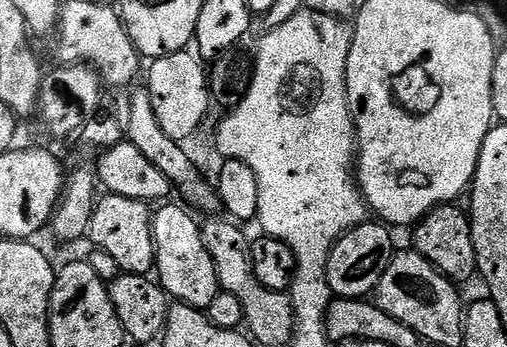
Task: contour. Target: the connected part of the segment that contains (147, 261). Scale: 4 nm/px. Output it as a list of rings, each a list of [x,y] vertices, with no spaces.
[[[115,193],[99,196],[90,216],[88,241],[91,241],[94,249],[108,251],[108,255],[112,255],[112,260],[121,272],[149,274],[154,269],[156,259],[154,214],[151,206],[145,201],[124,199],[124,195]]]

